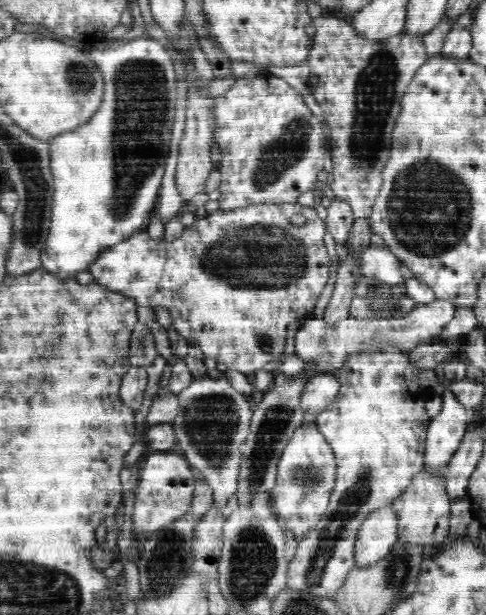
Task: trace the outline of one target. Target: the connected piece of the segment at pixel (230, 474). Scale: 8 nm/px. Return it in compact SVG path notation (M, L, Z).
M205 375L194 379L178 396L178 414L172 426L177 448L198 475L203 474L213 488L213 505L219 511L227 510L227 501L237 491L242 453L240 447L250 432L253 410L246 397L223 378Z

